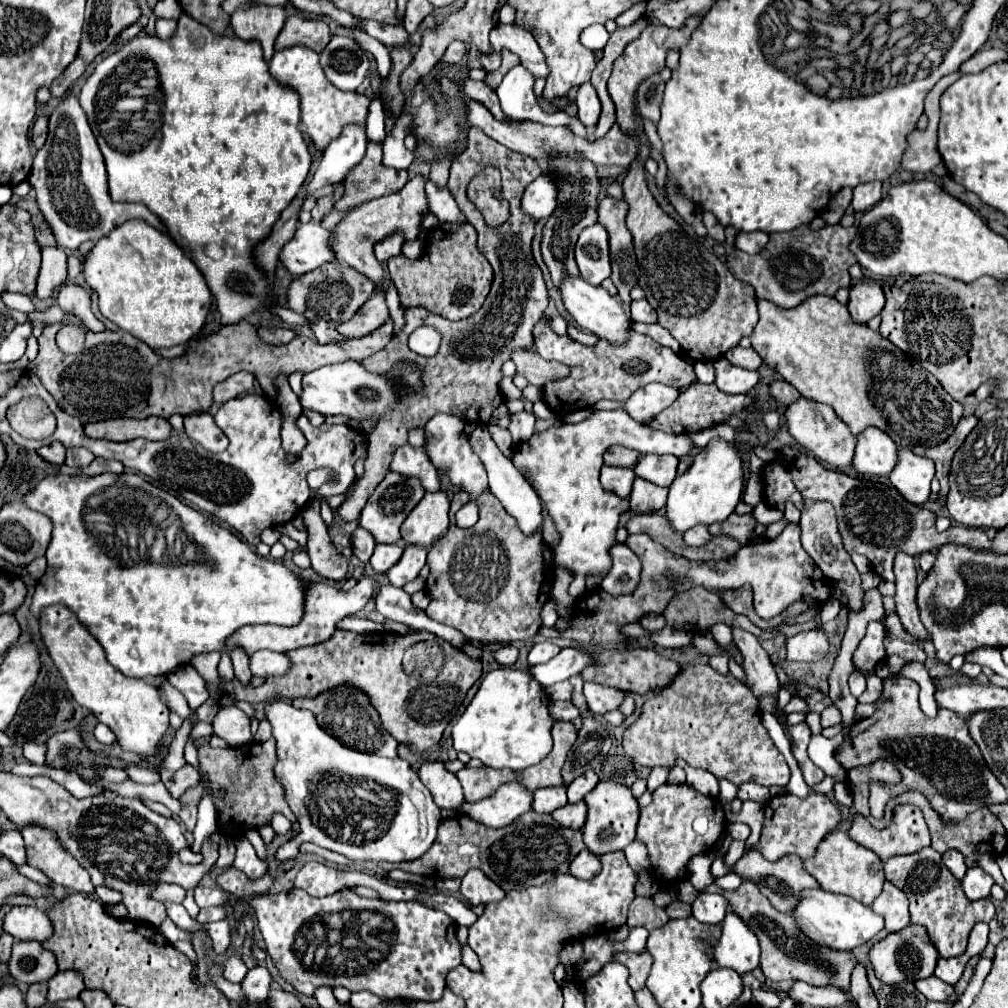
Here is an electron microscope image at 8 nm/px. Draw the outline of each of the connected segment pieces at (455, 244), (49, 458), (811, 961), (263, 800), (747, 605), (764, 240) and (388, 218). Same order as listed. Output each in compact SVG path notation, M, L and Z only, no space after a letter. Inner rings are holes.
M441 223L435 229L427 231L427 235L427 253L421 261L407 259L405 255L391 257L387 261L389 275L399 291L401 305L405 309L419 305L451 321L471 317L477 307L483 305L493 281L493 269L477 249L477 231L469 223Z
M51 443L51 445L45 445L37 451L47 463L53 463L53 465L63 465L65 463L65 447L61 443Z
M743 879L739 889L735 891L723 891L716 884L711 884L705 891L719 893L729 901L729 911L739 915L751 931L755 931L759 945L761 945L761 971L769 981L787 981L787 979L799 979L815 987L835 985L843 991L849 989L849 977L855 963L855 957L851 951L831 951L829 947L819 947L817 943L811 943L799 927L795 927L795 917L791 913L775 911L775 907L761 895L759 887L751 879Z
M267 739L263 743L247 743L241 747L229 747L229 749L213 749L207 743L197 749L199 753L199 773L201 779L207 777L211 785L211 799L217 809L219 817L219 831L225 835L243 835L249 829L259 829L263 825L269 825L273 813L283 813L291 823L295 823L295 815L291 813L285 797L283 797L283 787L277 783L273 775L273 767L277 763L277 753L275 753L275 739ZM219 791L225 791L223 797L219 797Z
M745 589L727 591L727 593L723 593L723 601L727 603L729 609L733 609L735 613L743 613L743 615L747 615L753 623L755 623L755 619L757 619L757 627L761 627L761 629L769 629L769 627L773 627L773 625L763 625L763 619L759 619L759 615L755 613L751 591L745 591Z
M740 231L736 237L735 247L749 255L757 255L767 243L769 243L769 235L763 231L755 231L755 233Z
M415 175L413 179L407 181L407 185L401 191L373 199L345 213L345 217L331 231L331 249L335 251L335 259L357 269L359 273L363 273L365 277L369 277L373 283L379 285L384 280L384 269L373 255L373 245L393 233L401 233L405 241L417 239L423 217L427 213L429 213L429 203L425 195L425 177Z

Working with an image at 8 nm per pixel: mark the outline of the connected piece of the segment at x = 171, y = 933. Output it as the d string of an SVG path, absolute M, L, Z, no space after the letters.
M165 919L159 927L159 931L163 933L163 937L169 941L169 943L177 943L177 941L189 941L191 943L191 933L179 929L171 919Z

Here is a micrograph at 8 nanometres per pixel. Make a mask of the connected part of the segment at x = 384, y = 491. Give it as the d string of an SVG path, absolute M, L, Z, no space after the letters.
M391 471L369 497L369 501L361 513L359 525L363 529L371 531L375 535L377 543L399 543L401 541L399 527L407 519L407 515L413 511L413 507L423 499L423 495L425 495L425 491L423 491L423 485L419 483L419 479Z

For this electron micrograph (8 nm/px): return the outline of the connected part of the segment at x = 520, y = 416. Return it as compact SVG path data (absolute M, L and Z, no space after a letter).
M521 411L521 413L513 413L511 415L511 423L509 423L509 433L513 435L515 443L521 441L529 441L533 435L533 427L535 427L535 415Z

